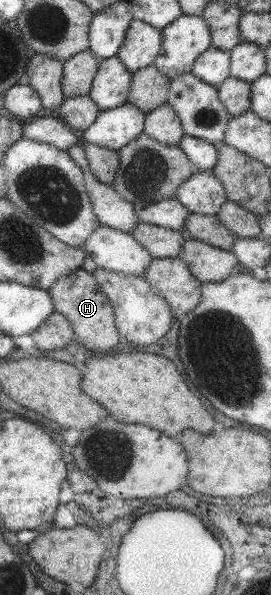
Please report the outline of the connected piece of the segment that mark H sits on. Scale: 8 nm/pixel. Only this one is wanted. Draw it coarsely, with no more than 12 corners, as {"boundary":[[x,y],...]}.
{"boundary":[[81,268],[49,286],[53,311],[77,343],[117,345],[114,311],[92,272]]}

